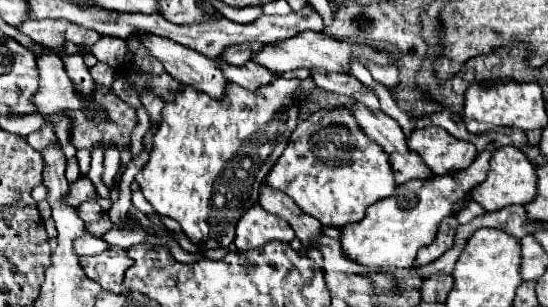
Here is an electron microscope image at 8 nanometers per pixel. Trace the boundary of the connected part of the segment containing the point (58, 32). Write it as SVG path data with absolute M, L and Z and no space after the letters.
M26 19L24 23L20 23L20 27L16 27L16 31L20 31L22 35L28 35L30 39L46 47L62 49L66 27L68 27L66 19L42 19L42 21Z

